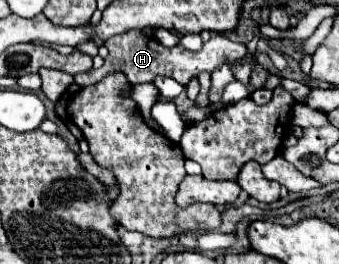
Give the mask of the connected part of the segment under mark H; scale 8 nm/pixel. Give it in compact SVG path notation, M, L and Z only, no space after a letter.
M137 29L133 31L125 31L125 33L119 33L119 35L113 35L107 39L107 49L109 49L109 55L103 63L101 69L91 69L87 73L79 73L75 75L75 83L79 87L87 87L87 85L95 85L99 83L103 77L107 77L109 73L115 73L115 71L121 71L125 73L127 81L131 85L135 83L153 83L155 77L163 75L163 77L173 77L177 83L181 85L189 85L189 81L193 77L199 77L201 71L207 71L211 73L215 67L221 67L223 63L227 61L237 61L237 59L243 59L243 45L241 43L233 43L231 39L223 37L223 35L213 35L201 51L187 51L183 47L163 47L155 37L151 35L145 35Z

